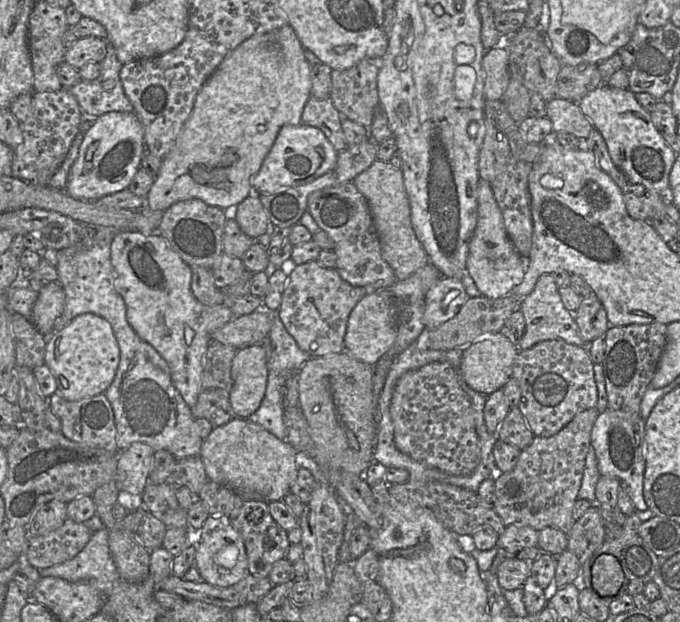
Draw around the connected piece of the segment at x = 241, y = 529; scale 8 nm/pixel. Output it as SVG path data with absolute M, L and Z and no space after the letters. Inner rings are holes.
M244 501L243 505L234 509L228 518L244 541L249 574L268 577L273 566L285 558L290 546L287 531L277 524L269 512L269 503Z

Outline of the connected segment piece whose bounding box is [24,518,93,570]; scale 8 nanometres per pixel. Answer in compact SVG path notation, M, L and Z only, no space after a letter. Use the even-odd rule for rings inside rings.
M67 518L59 528L45 535L28 536L24 560L38 570L71 560L92 534L85 524Z

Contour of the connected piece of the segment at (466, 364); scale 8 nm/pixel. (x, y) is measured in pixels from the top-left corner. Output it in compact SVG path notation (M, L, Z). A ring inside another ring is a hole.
M500 331L486 334L463 347L459 367L460 377L473 390L489 396L495 391L502 390L512 377L513 365L518 352L518 347Z

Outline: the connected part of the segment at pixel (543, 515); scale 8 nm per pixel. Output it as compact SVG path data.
M596 408L587 409L579 412L557 434L550 437L535 436L531 444L521 451L516 466L497 478L493 506L505 527L526 525L537 531L553 527L568 535L576 522L573 510L582 483L586 456L591 448L591 431L598 415Z

